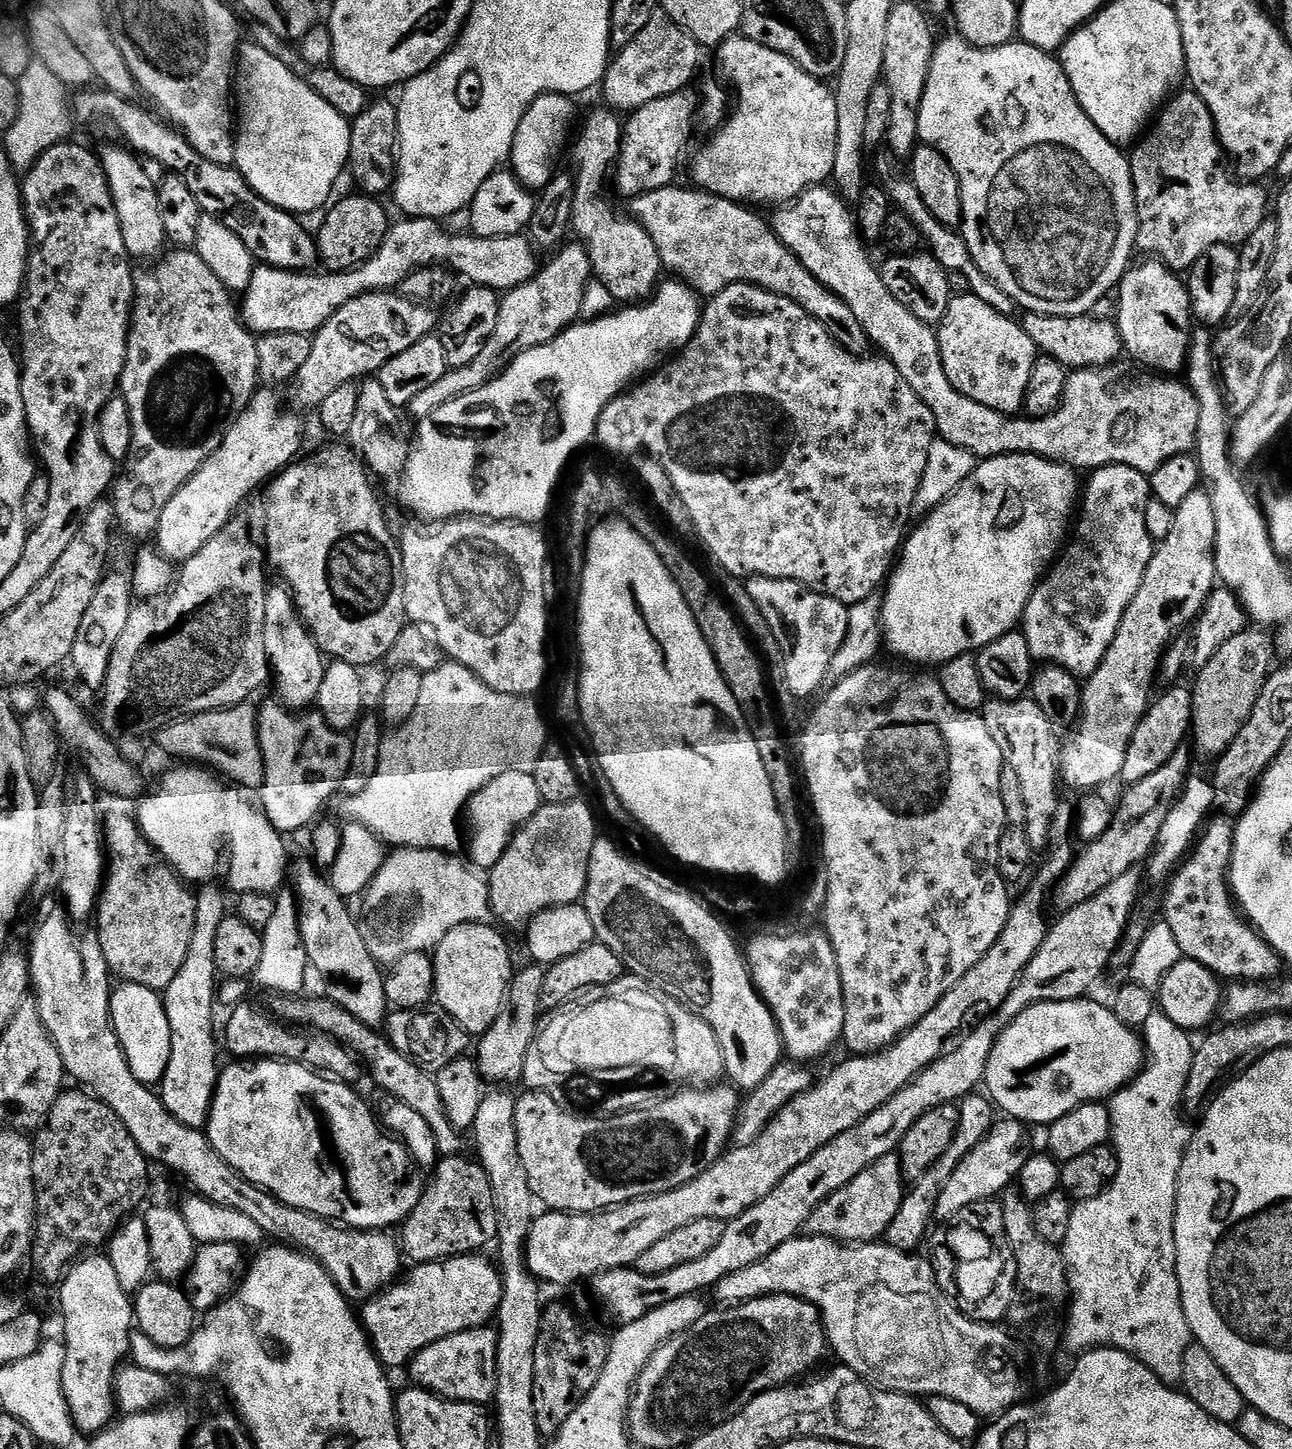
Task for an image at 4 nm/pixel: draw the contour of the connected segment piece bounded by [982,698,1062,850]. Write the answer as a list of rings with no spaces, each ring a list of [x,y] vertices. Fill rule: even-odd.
[[[1031,698],[989,699],[982,709],[982,715],[986,722],[986,730],[990,730],[994,742],[998,742],[998,750],[1002,750],[1006,767],[1018,774],[1018,783],[1022,785],[1023,828],[1026,830],[1029,849],[1047,849],[1052,836],[1052,824],[1056,821],[1056,813],[1062,807],[1061,785],[1058,783],[1057,729],[1053,728],[1046,714],[1042,714],[1040,707]]]

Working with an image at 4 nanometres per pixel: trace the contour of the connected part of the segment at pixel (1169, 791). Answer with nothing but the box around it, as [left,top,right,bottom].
[1054,746,1193,913]

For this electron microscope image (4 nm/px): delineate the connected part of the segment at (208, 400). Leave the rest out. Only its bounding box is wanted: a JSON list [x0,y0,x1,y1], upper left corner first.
[110,250,258,537]

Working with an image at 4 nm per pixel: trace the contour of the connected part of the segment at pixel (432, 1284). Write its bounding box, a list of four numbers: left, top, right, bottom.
[362,1254,504,1370]

